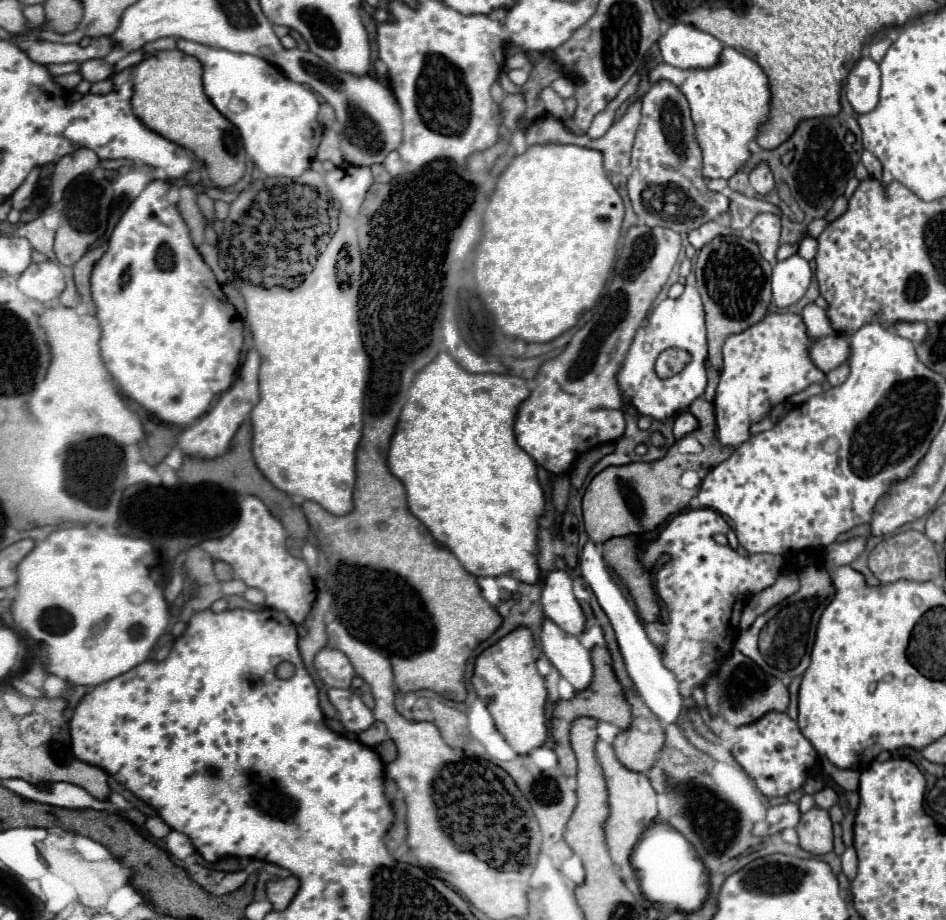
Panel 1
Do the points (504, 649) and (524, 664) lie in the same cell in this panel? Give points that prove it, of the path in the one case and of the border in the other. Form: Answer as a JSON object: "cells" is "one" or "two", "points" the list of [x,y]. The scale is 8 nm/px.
{"cells":"one","points":[[514,660]]}

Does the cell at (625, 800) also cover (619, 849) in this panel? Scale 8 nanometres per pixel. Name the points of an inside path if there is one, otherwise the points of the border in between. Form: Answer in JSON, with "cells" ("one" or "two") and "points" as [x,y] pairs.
{"cells":"one","points":[[628,825]]}

